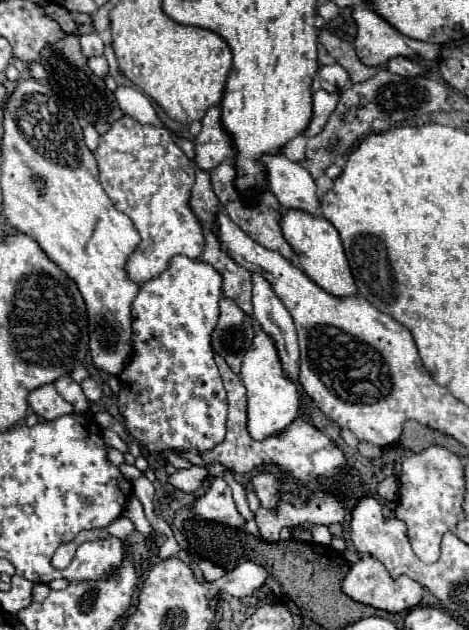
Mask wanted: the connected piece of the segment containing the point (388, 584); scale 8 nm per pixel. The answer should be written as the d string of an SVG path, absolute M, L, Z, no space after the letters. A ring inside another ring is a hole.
M362 556L356 564L352 564L348 576L342 582L342 592L360 604L374 606L374 608L380 608L386 612L410 610L410 608L418 606L424 596L424 588L416 580L412 580L410 576L392 578L390 572L386 570L386 566L374 556Z

